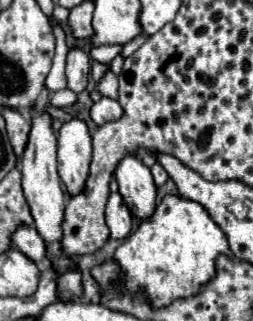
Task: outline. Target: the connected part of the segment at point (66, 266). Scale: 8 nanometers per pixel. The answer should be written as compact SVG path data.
M30 107L30 121L32 129L28 135L26 149L20 159L22 167L22 187L24 187L24 197L30 205L30 213L34 217L34 225L42 239L46 241L48 253L46 257L50 259L56 269L60 269L60 285L58 285L58 297L60 299L78 299L82 295L80 287L80 273L76 271L72 259L68 259L60 251L60 239L62 239L62 219L64 219L64 207L66 207L66 195L62 191L62 181L56 171L56 133L52 129L52 117L46 111L38 111L36 107Z

